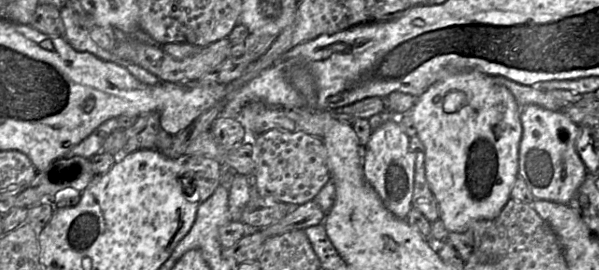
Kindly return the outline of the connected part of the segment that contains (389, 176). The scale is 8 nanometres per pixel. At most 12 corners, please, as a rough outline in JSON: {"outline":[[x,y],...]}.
{"outline":[[397,118],[363,148],[366,181],[399,219],[412,208],[415,154]]}

